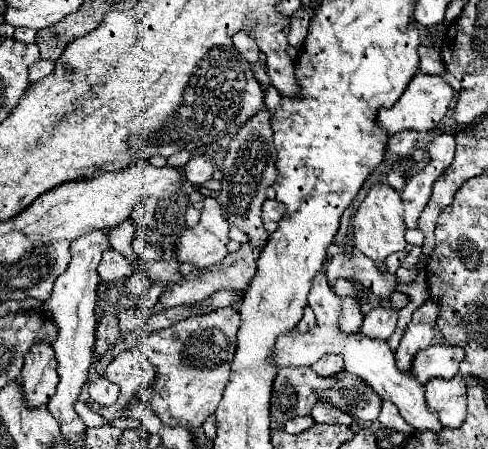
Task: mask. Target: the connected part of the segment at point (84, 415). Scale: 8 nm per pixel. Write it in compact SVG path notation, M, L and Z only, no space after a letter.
M76 402L76 404L74 404L74 408L76 408L78 416L82 418L82 422L86 424L86 428L90 428L90 426L104 426L104 424L106 424L106 420L104 420L98 412L90 410L84 402Z

